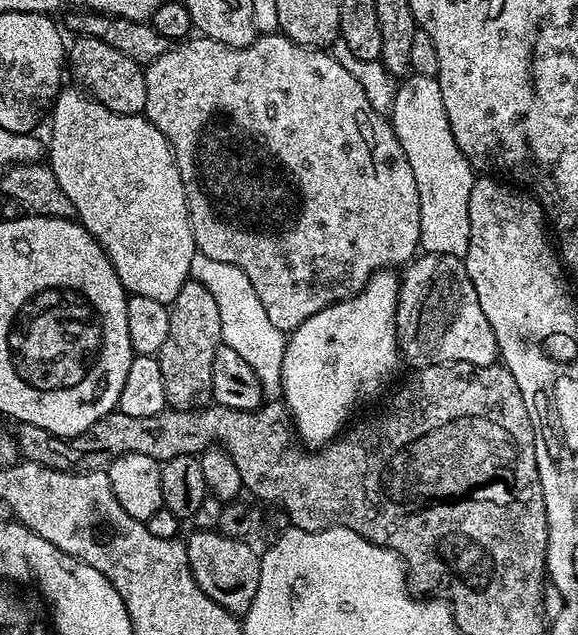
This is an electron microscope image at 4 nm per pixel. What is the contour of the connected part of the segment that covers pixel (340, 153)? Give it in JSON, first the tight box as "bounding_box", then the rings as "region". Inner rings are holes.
{"bounding_box":[144,32,420,332],"region":[[[279,32],[260,34],[250,45],[241,50],[222,44],[213,38],[192,36],[179,44],[169,45],[165,54],[158,56],[158,60],[154,60],[146,67],[144,79],[146,80],[144,114],[148,121],[153,122],[158,128],[158,132],[162,132],[162,136],[166,136],[166,140],[172,146],[172,152],[176,156],[176,163],[184,181],[188,215],[192,221],[192,235],[196,241],[197,251],[210,256],[210,260],[222,260],[226,264],[234,264],[238,268],[242,268],[242,272],[246,272],[247,278],[250,279],[250,284],[254,284],[254,292],[258,292],[258,300],[262,300],[262,308],[266,308],[266,316],[270,316],[274,328],[285,332],[296,330],[298,324],[302,324],[302,320],[310,320],[310,316],[314,316],[314,312],[322,312],[322,308],[333,306],[335,302],[353,298],[379,270],[397,268],[396,266],[400,265],[400,267],[403,267],[417,257],[420,250],[420,205],[418,204],[418,184],[414,184],[414,172],[410,168],[410,160],[406,160],[406,152],[402,152],[402,144],[398,140],[391,121],[386,120],[385,115],[380,114],[373,108],[370,100],[366,98],[366,92],[362,92],[362,84],[358,84],[358,80],[354,76],[350,76],[350,72],[346,72],[346,68],[342,68],[342,64],[338,64],[338,60],[333,58],[327,49],[299,46],[294,40],[290,40],[285,34]]]}

